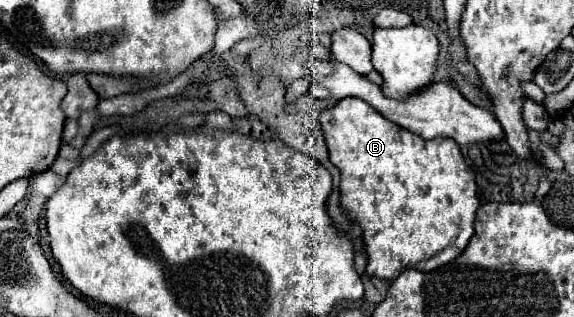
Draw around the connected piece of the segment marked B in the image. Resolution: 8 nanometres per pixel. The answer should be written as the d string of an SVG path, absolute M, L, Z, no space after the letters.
M342 98L338 100L332 108L324 108L320 110L318 114L318 124L324 132L324 138L326 138L326 144L328 144L328 150L330 150L330 162L340 170L342 174L342 182L340 182L340 204L342 204L342 212L344 216L358 224L362 228L362 238L364 238L364 244L366 244L366 254L368 254L368 266L366 266L366 272L372 274L372 276L378 276L378 278L384 278L384 280L394 280L402 270L406 268L414 268L414 270L436 270L438 266L450 262L450 258L456 258L458 254L462 254L462 250L466 248L466 242L472 238L474 234L474 218L476 218L476 210L480 206L480 200L478 200L478 194L476 194L476 180L474 180L474 172L472 168L466 164L460 148L456 142L450 142L450 138L432 138L432 140L424 140L420 138L418 134L410 132L410 130L404 130L386 120L380 112L376 112L372 106L368 106L366 102L360 102L360 98Z

